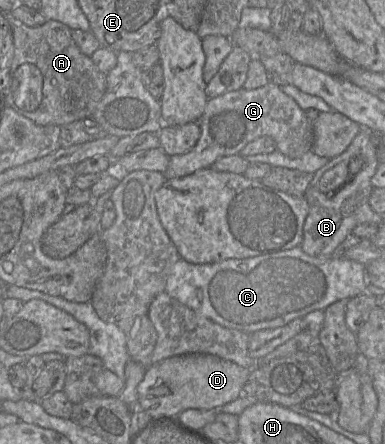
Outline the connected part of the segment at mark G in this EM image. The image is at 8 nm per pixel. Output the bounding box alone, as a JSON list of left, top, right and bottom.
[163,81,313,180]

